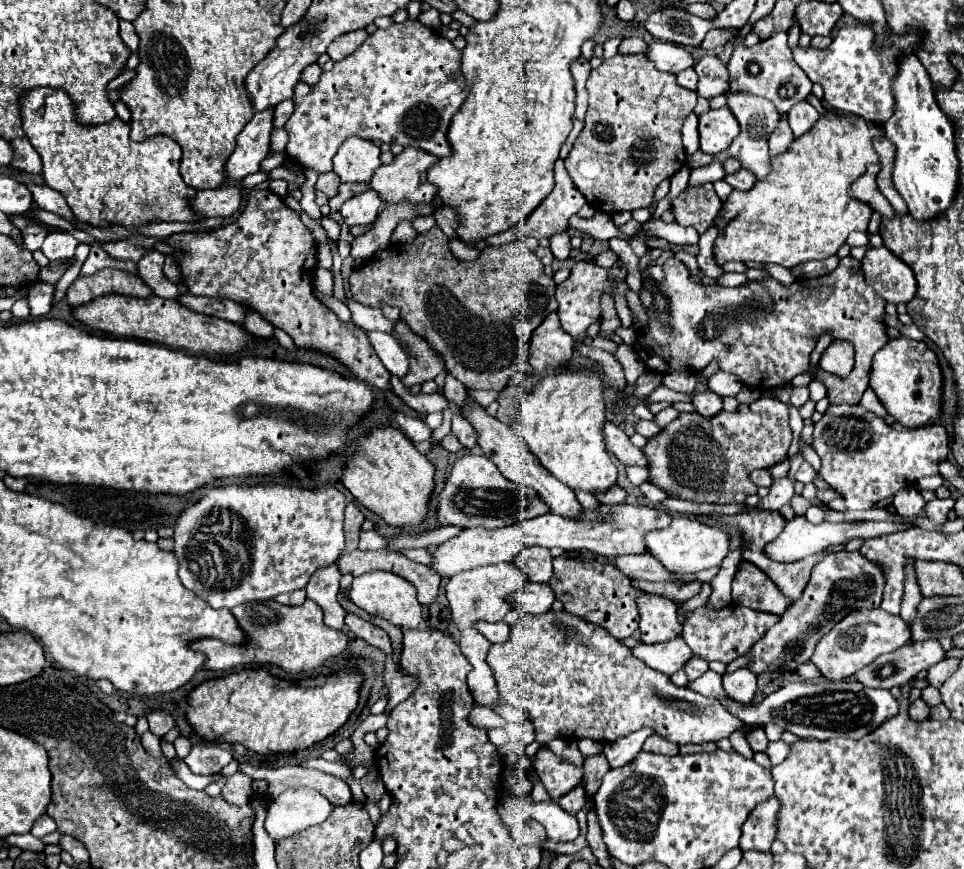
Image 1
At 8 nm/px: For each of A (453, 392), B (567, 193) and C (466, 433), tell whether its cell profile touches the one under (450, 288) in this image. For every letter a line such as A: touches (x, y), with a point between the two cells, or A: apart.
A: touches (458, 379)
B: touches (507, 243)
C: apart

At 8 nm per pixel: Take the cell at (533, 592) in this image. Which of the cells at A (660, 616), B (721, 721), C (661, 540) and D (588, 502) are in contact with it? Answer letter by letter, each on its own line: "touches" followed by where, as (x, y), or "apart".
A: apart
B: touches (535, 613)
C: apart
D: apart

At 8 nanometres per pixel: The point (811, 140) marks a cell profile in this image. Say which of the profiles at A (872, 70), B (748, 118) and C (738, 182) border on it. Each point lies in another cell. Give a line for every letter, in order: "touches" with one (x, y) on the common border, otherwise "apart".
A: touches (859, 115)
B: touches (770, 170)
C: touches (748, 190)

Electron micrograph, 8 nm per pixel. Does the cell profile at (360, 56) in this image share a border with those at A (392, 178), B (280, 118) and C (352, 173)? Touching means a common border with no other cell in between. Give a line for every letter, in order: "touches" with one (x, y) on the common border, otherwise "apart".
A: touches (422, 151)
B: touches (291, 113)
C: touches (344, 141)

